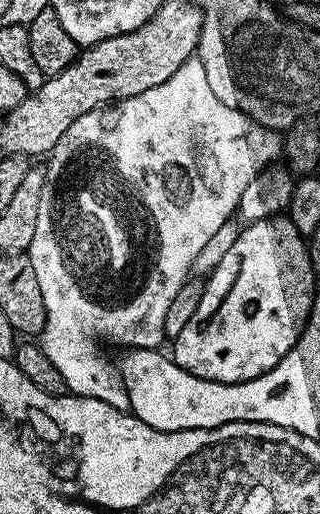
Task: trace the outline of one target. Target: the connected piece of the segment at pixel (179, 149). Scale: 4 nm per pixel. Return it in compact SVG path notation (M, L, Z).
M197 55L189 57L176 71L176 75L164 79L164 83L140 95L125 97L122 101L88 111L80 115L80 119L76 119L76 123L72 123L72 127L68 127L64 135L60 135L56 147L48 154L50 162L47 163L46 169L44 168L40 216L36 218L36 235L32 235L28 252L32 259L32 271L36 271L36 279L40 279L42 273L40 295L44 295L46 322L40 334L40 344L44 355L52 357L56 371L64 375L66 388L73 396L100 399L100 403L108 403L108 407L116 407L116 411L129 410L130 400L121 373L113 364L97 361L94 357L82 361L82 341L103 337L114 345L126 345L122 347L130 349L158 349L161 341L164 341L164 315L168 315L168 306L171 305L172 299L176 299L176 291L180 291L182 284L191 276L196 255L203 250L208 239L223 226L224 221L235 214L248 183L271 163L277 162L274 160L277 157L279 160L283 149L283 138L275 130L256 123L247 113L228 107L228 103L220 103L220 99L216 99L212 87L208 87L208 74L204 72L204 63Z

